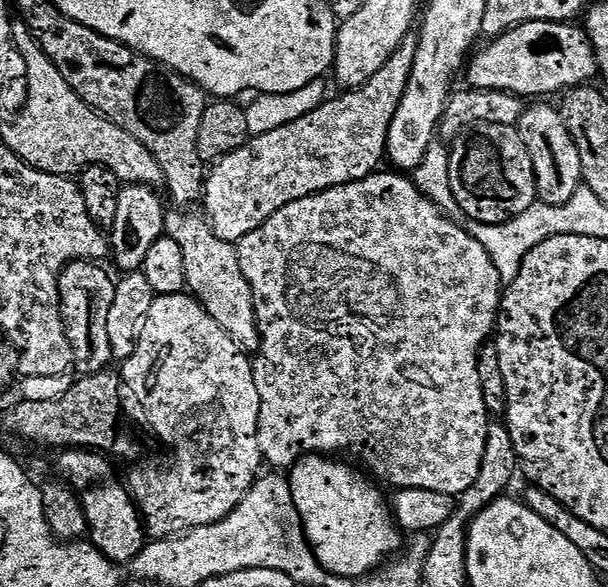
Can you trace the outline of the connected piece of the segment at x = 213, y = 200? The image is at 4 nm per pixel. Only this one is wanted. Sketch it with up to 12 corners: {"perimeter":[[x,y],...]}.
{"perimeter":[[418,35],[360,88],[206,173],[213,234],[364,180],[387,155]]}

